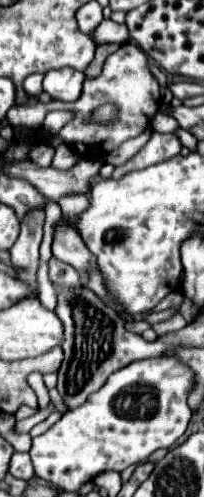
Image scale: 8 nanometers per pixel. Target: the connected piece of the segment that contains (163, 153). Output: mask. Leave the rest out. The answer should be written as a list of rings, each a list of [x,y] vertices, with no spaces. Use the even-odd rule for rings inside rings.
[[[155,132],[151,136],[151,140],[131,160],[127,160],[123,166],[115,168],[113,178],[123,178],[125,174],[129,174],[133,170],[141,170],[141,168],[159,164],[163,160],[169,160],[169,158],[177,156],[179,150],[181,150],[181,142],[177,140],[175,134],[159,134],[159,132]]]

